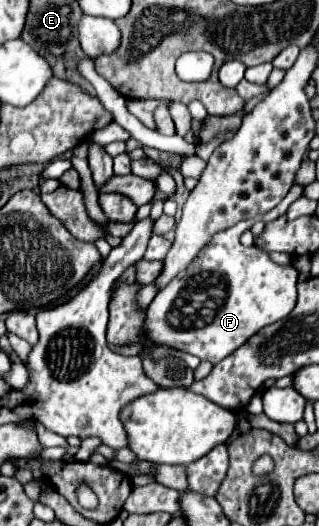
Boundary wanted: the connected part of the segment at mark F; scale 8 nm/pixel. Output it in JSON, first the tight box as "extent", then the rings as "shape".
{"extent":[145,185,303,365],"shape":[[[293,185],[287,197],[267,215],[245,219],[217,233],[193,259],[189,275],[173,279],[147,307],[145,335],[153,343],[175,347],[215,365],[243,345],[263,325],[271,325],[287,317],[297,301],[297,269],[277,265],[265,253],[243,247],[239,237],[251,229],[251,223],[268,223],[285,215],[291,203],[299,197],[303,197],[303,185]]]}

